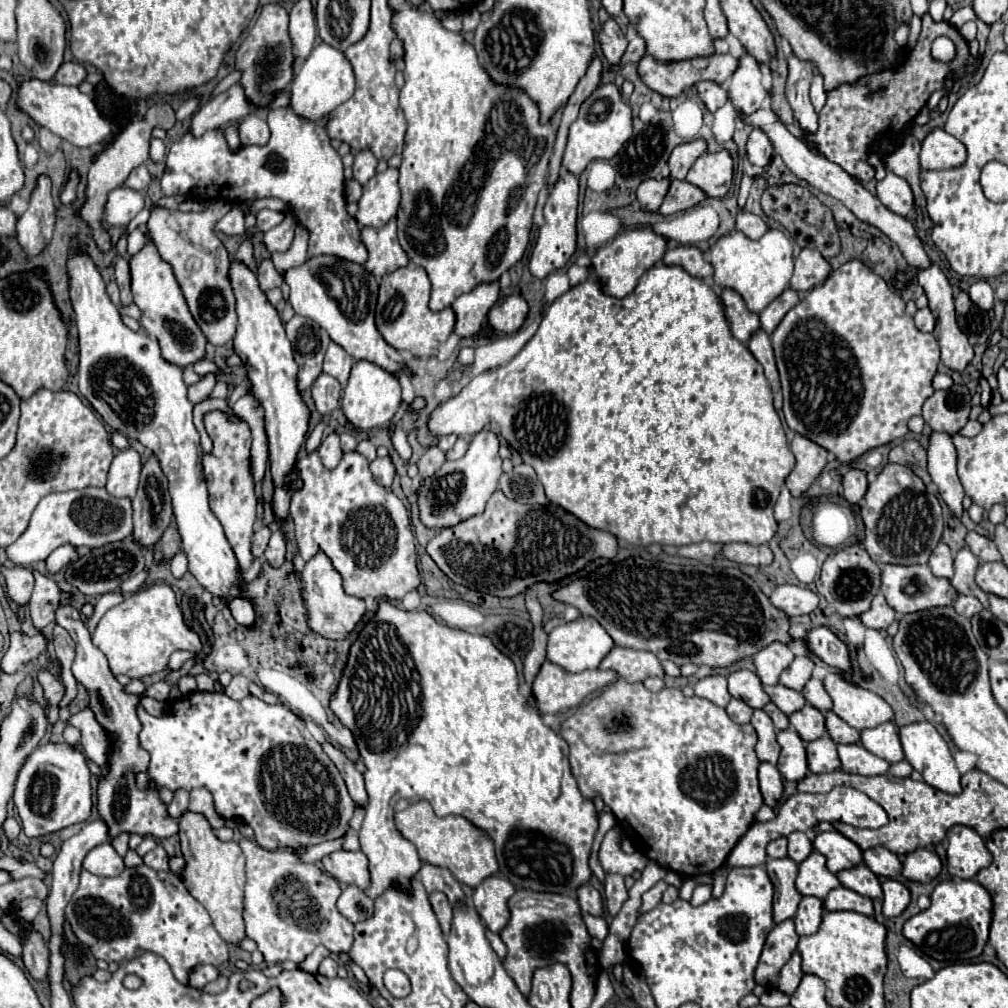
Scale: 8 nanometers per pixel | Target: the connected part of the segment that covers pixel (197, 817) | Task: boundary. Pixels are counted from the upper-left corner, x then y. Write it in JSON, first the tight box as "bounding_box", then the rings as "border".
{"bounding_box":[178,811,244,945],"border":[[[184,811],[178,817],[178,835],[182,845],[182,855],[186,861],[186,869],[182,873],[182,879],[186,883],[186,889],[190,895],[206,907],[210,913],[216,931],[220,937],[236,945],[244,939],[244,921],[242,921],[242,899],[244,899],[244,855],[236,841],[222,841],[214,835],[214,829],[210,827],[208,819],[202,813]]]}

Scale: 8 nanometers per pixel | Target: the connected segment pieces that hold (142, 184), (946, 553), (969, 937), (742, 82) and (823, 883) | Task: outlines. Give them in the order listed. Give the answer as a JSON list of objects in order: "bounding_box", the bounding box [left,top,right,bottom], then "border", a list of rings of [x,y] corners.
[{"bounding_box":[124,165,152,193],"border":[[[140,165],[140,167],[136,167],[136,169],[132,171],[132,175],[126,179],[124,187],[130,187],[130,189],[140,191],[140,193],[146,193],[148,187],[150,187],[150,183],[152,183],[152,175],[148,173],[146,165]]]},{"bounding_box":[928,543,954,579],"border":[[[938,543],[938,547],[930,555],[928,565],[930,565],[930,569],[936,577],[952,579],[952,575],[954,575],[954,557],[952,557],[950,547],[946,543]]]},{"bounding_box":[904,879,992,963],"border":[[[950,879],[934,887],[932,905],[904,923],[904,937],[910,939],[924,955],[944,963],[966,963],[982,953],[988,943],[992,923],[992,897],[972,879]]]},{"bounding_box":[726,55,766,115],"border":[[[750,55],[740,57],[740,65],[728,79],[726,89],[730,93],[730,103],[738,113],[750,115],[760,109],[766,97],[766,89],[762,87],[760,65],[756,63],[754,57]]]},{"bounding_box":[796,851,840,899],"border":[[[814,851],[806,861],[800,863],[796,887],[802,895],[814,895],[826,899],[826,895],[838,885],[840,885],[838,877],[828,871],[826,857],[818,855],[818,851]]]}]

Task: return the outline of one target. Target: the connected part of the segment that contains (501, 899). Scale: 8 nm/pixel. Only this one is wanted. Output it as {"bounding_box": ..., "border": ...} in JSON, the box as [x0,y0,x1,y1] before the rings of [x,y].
{"bounding_box":[472,875,514,933],"border":[[[498,875],[486,877],[472,895],[474,909],[478,911],[480,919],[486,923],[486,927],[494,933],[498,933],[510,919],[510,911],[506,901],[514,895],[514,885]]]}

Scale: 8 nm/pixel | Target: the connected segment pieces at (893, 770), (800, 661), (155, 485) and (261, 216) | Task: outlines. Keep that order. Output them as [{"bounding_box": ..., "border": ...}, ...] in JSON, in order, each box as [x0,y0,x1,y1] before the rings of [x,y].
[{"bounding_box":[888,761,912,779],"border":[[[900,761],[900,763],[890,765],[888,773],[890,773],[890,775],[894,775],[894,777],[900,777],[900,779],[906,779],[906,777],[910,777],[912,767],[910,767],[910,763],[908,763],[908,761]]]},{"bounding_box":[780,655,814,691],"border":[[[804,655],[804,657],[796,657],[790,667],[780,675],[780,683],[794,689],[794,691],[802,691],[804,685],[808,683],[808,679],[812,677],[814,671],[814,661]]]},{"bounding_box":[132,457,174,547],"border":[[[152,457],[142,467],[140,487],[132,499],[134,507],[134,541],[140,547],[156,545],[174,519],[172,499],[168,493],[166,475],[162,473],[158,459]]]},{"bounding_box":[256,209,284,231],"border":[[[262,209],[260,213],[256,213],[256,225],[260,231],[270,231],[278,223],[282,223],[282,219],[284,219],[284,213],[280,213],[280,211]]]}]

